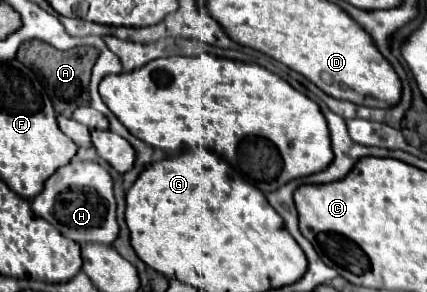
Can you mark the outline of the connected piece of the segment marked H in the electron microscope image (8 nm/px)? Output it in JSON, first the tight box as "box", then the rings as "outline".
{"box":[30,158,118,244],"outline":[[[72,158],[66,166],[60,166],[44,184],[42,192],[30,200],[32,210],[48,220],[56,230],[60,230],[66,238],[88,244],[112,244],[118,238],[118,222],[116,222],[116,200],[112,192],[112,176],[96,162],[84,162]]]}

